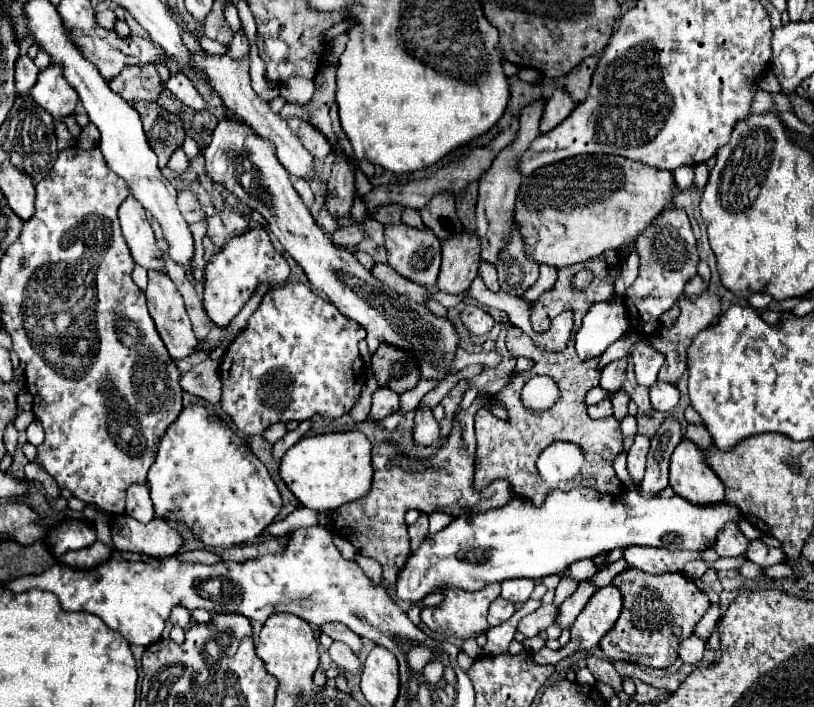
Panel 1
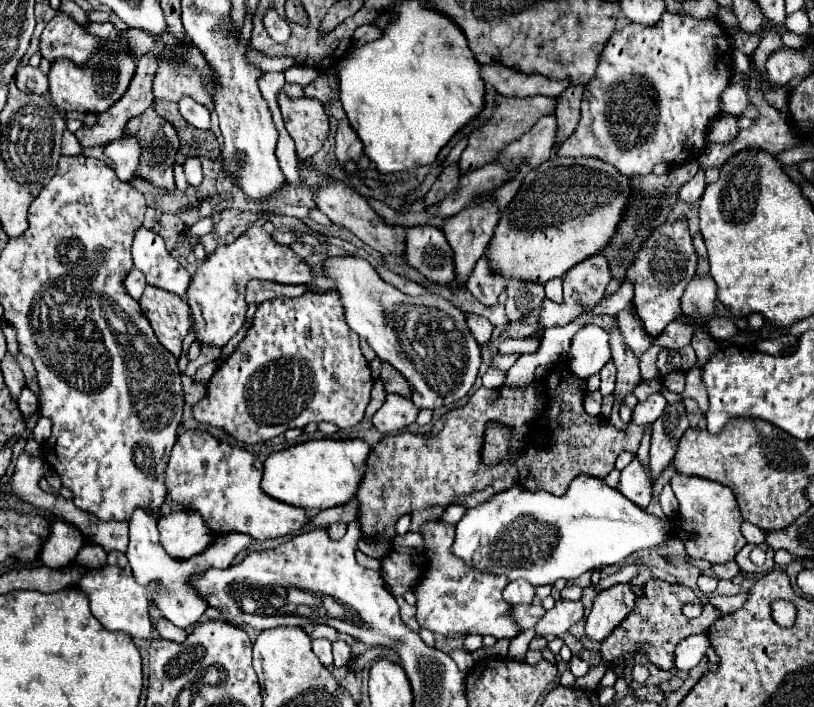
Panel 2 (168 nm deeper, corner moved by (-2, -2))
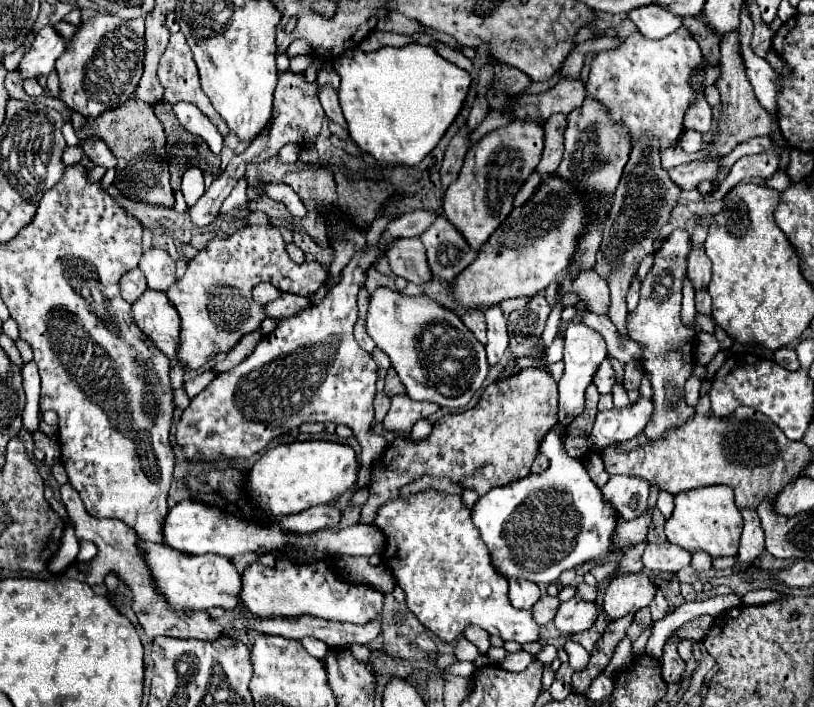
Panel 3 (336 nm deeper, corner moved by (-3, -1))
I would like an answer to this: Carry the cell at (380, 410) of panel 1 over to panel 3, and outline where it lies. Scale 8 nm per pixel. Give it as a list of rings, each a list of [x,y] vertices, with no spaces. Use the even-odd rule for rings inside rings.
[[[395,395],[391,397],[391,409],[383,425],[387,431],[393,431],[393,433],[409,433],[415,421],[429,419],[437,411],[439,411],[437,403],[413,401],[407,395]]]

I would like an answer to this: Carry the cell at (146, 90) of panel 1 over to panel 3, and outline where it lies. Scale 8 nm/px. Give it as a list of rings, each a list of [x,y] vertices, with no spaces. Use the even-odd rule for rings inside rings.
[[[181,33],[171,35],[169,45],[167,45],[165,53],[161,55],[159,69],[157,69],[157,77],[159,77],[159,83],[161,83],[163,89],[165,89],[165,101],[169,101],[169,103],[179,103],[179,101],[193,103],[193,105],[197,105],[197,107],[201,109],[203,115],[209,117],[209,121],[219,129],[219,133],[221,133],[223,137],[227,137],[227,135],[231,133],[229,127],[227,127],[227,123],[225,123],[225,121],[221,119],[221,115],[213,109],[209,97],[207,97],[207,95],[203,93],[203,89],[201,89],[197,65],[195,65],[195,61],[193,61],[193,55],[191,55],[191,51],[189,51],[189,45],[187,45],[187,41],[185,41],[185,37],[183,37]]]

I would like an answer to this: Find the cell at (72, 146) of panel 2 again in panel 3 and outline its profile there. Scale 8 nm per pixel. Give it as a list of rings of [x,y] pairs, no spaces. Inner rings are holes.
[[[79,145],[77,147],[67,147],[65,153],[63,153],[63,163],[65,163],[65,167],[73,167],[81,161],[81,157],[83,157],[83,151],[81,151]]]

